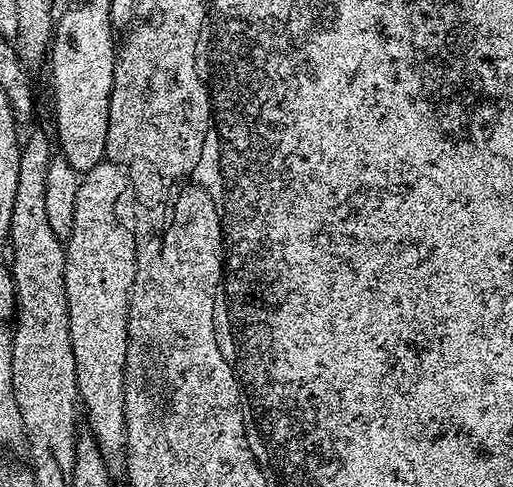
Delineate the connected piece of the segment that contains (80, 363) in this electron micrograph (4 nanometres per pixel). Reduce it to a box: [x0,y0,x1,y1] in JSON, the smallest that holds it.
[65,161,135,469]

